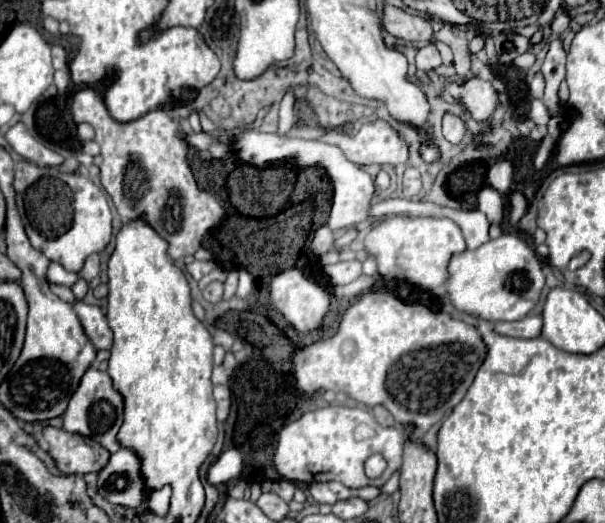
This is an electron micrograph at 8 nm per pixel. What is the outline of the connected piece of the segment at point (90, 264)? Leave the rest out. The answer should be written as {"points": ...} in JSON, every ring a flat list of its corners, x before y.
{"points":[[91,255,91,257,85,261,85,267,81,269,79,277,91,281,91,279,97,277,97,275,99,275,99,255]]}

